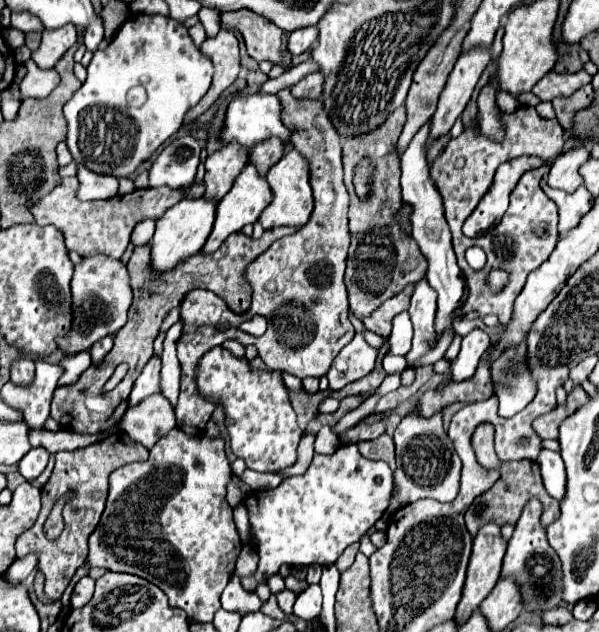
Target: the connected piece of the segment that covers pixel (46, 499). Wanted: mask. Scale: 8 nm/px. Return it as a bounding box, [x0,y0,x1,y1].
[16,433,148,599]

